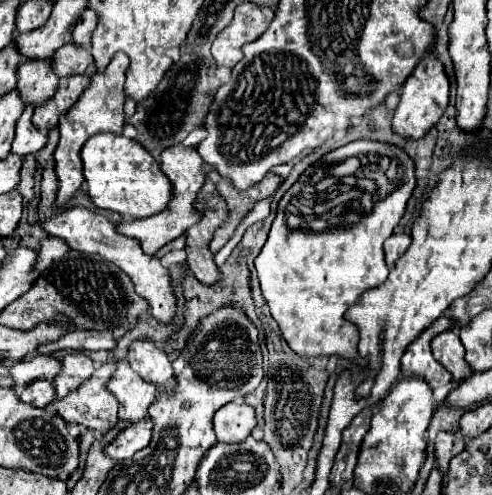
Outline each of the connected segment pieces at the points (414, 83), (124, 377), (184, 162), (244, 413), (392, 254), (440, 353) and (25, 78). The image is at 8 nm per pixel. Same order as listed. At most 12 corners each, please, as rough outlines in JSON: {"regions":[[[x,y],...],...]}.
{"regions":[[[427,55],[407,77],[393,133],[421,139],[449,103],[443,63]],[[117,363],[107,387],[119,401],[119,419],[139,421],[157,389],[127,363]],[[173,145],[161,171],[173,199],[153,219],[123,219],[117,233],[147,255],[181,237],[201,215],[197,191],[213,169],[195,149]],[[231,401],[213,415],[221,443],[241,443],[257,425],[255,411]],[[393,233],[385,241],[389,269],[411,245],[411,235]],[[453,331],[437,335],[435,359],[463,381],[473,375],[465,349]],[[51,61],[17,69],[23,105],[39,107],[57,91]]]}

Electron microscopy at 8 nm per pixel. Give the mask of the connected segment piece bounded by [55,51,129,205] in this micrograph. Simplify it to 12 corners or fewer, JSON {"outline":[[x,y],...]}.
{"outline":[[117,53],[59,119],[55,151],[59,191],[67,203],[83,185],[79,157],[95,133],[125,125],[125,71]]}

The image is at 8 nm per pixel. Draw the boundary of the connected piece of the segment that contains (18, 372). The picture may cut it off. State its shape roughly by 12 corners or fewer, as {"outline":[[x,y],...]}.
{"outline":[[31,355],[9,367],[17,387],[53,381],[61,363],[53,355]]}

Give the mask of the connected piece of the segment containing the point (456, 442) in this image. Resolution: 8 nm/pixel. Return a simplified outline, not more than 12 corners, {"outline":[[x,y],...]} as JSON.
{"outline":[[439,433],[435,467],[447,475],[449,461],[459,455],[465,441],[459,433]]}

